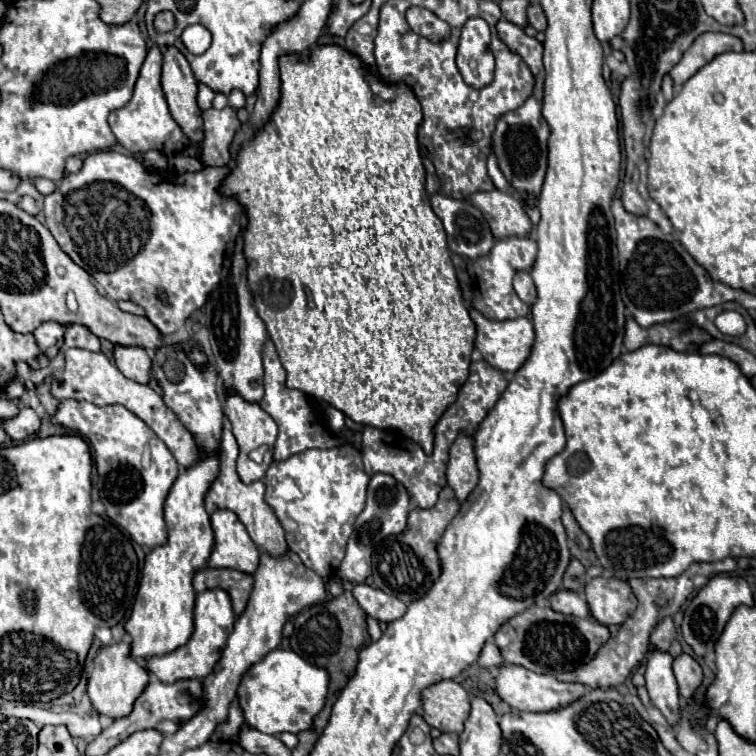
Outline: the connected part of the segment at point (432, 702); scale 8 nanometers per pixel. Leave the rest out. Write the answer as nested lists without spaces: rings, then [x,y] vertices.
[[[442,680],[422,690],[422,718],[432,728],[460,734],[468,714],[470,694],[462,684],[454,680]]]

